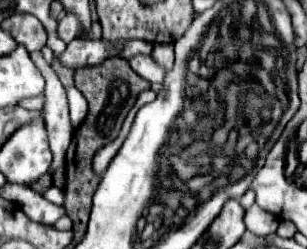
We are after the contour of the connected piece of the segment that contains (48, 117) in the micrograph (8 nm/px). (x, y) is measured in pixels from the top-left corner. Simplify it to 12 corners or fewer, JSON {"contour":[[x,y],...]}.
{"contour":[[40,52],[32,60],[46,88],[44,120],[54,154],[50,174],[64,166],[74,126],[66,90]]}

